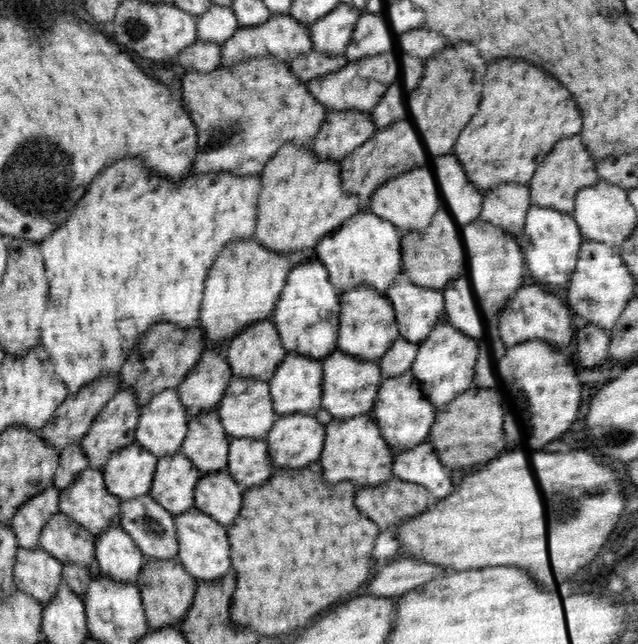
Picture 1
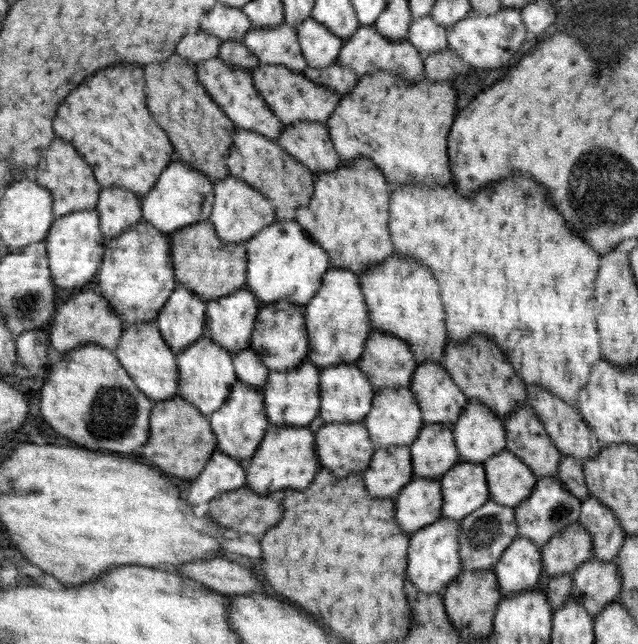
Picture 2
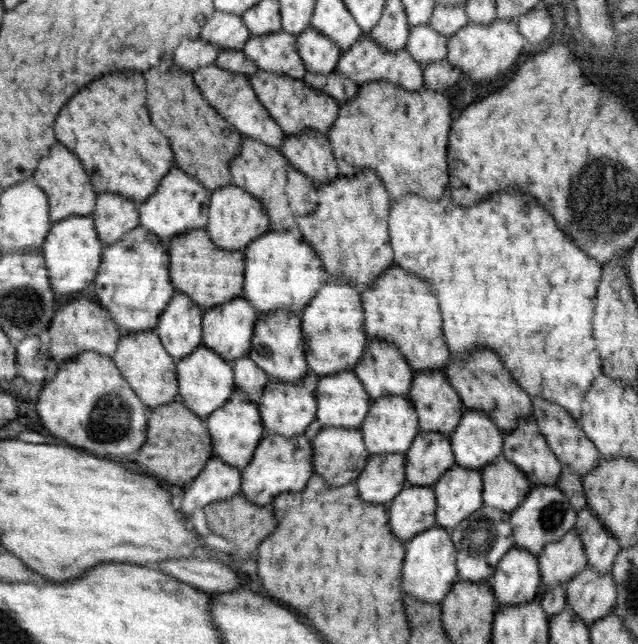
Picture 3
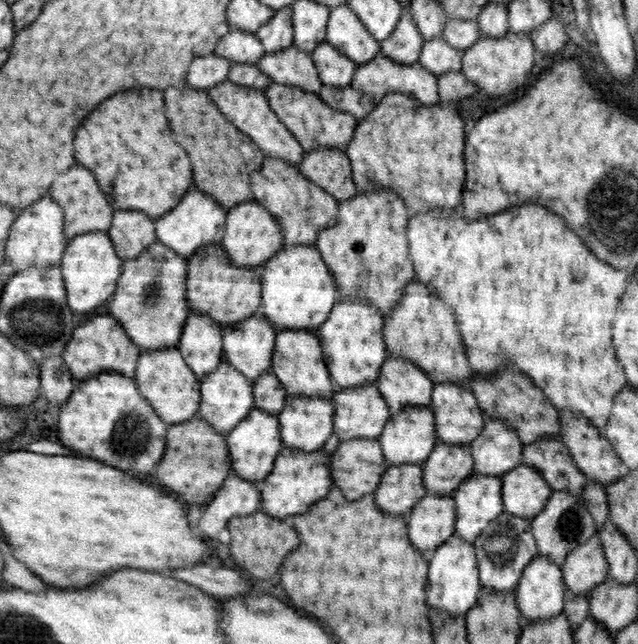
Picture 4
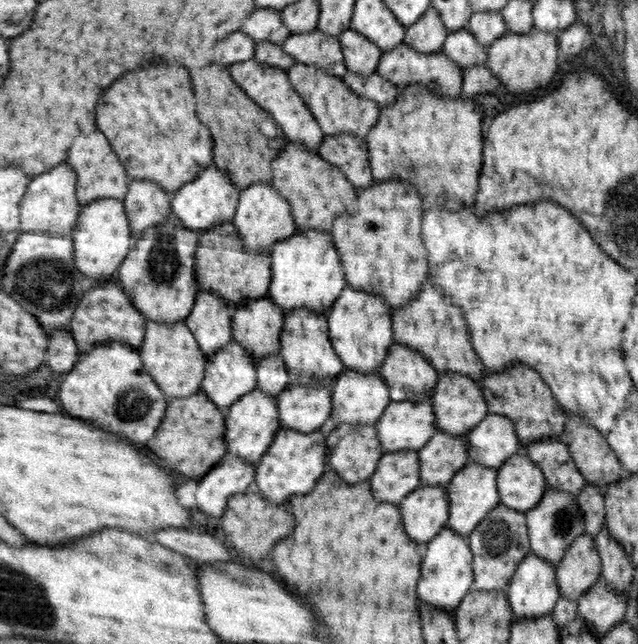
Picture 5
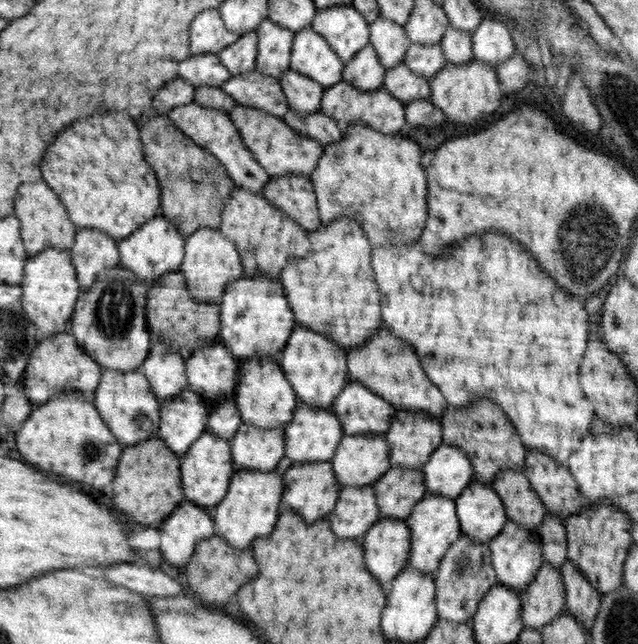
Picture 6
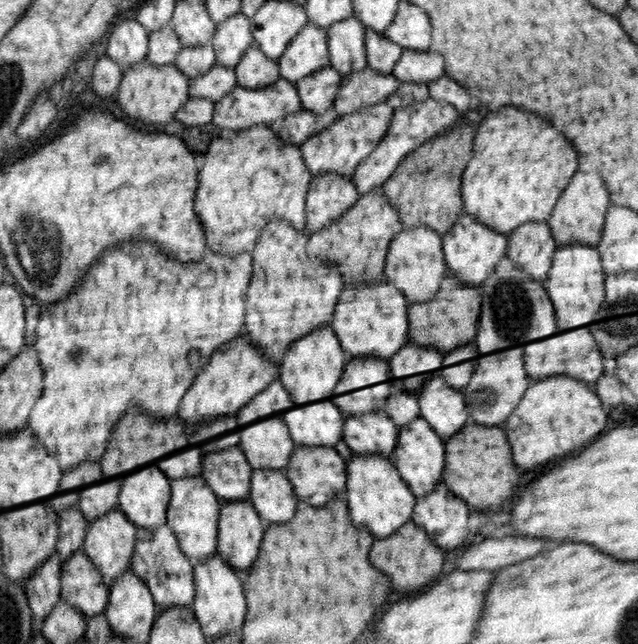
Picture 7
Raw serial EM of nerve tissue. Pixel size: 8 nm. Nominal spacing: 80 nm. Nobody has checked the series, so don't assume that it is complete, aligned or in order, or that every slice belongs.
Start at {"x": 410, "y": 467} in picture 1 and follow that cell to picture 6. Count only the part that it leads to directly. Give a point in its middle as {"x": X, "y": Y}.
{"x": 189, "y": 524}

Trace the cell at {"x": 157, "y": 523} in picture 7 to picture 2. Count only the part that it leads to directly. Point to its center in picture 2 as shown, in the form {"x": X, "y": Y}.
{"x": 509, "y": 482}

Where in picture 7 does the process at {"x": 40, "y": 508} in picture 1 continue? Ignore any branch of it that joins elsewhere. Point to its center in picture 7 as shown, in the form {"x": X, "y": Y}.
{"x": 43, "y": 589}

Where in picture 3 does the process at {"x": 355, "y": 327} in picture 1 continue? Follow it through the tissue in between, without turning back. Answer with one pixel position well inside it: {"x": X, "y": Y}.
{"x": 279, "y": 349}

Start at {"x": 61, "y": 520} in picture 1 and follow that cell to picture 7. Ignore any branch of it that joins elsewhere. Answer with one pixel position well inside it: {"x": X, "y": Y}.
{"x": 82, "y": 585}

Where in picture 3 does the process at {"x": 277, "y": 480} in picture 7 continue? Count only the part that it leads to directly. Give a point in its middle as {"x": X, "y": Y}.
{"x": 385, "y": 476}

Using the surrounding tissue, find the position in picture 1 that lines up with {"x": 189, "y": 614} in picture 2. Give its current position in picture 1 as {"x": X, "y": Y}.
{"x": 452, "y": 613}

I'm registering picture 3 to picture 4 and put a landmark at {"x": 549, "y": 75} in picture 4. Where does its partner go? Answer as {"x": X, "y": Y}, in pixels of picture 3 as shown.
{"x": 533, "y": 74}

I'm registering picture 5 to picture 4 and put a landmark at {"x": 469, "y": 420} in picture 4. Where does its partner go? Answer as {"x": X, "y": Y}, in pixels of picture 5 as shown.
{"x": 474, "y": 405}

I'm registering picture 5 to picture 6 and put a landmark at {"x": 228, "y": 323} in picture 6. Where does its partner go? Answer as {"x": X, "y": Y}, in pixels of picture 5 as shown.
{"x": 275, "y": 287}

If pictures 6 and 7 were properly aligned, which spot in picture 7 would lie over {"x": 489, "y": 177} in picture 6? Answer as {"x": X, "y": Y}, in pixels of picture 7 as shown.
{"x": 132, "y": 169}

